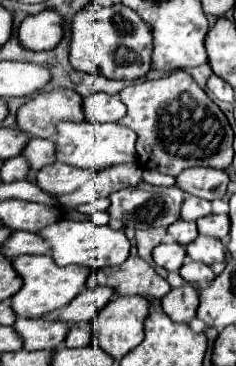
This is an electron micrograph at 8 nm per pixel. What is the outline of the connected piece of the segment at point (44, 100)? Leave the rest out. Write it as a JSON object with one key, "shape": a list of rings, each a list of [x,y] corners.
{"shape":[[[58,89],[42,91],[34,95],[28,103],[18,109],[16,125],[28,137],[46,137],[56,135],[56,123],[60,121],[84,121],[82,97],[76,91]]]}

